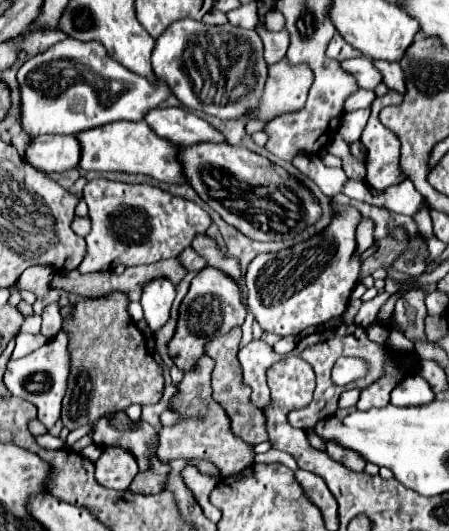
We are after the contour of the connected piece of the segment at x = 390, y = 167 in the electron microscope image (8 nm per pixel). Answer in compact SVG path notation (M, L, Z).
M388 91L384 97L378 97L372 103L370 119L368 119L366 129L360 137L360 141L368 149L368 153L366 153L366 167L368 167L366 181L378 191L402 181L399 167L401 142L378 119L378 113L382 107L400 105L402 100L403 95L400 95L398 91Z

